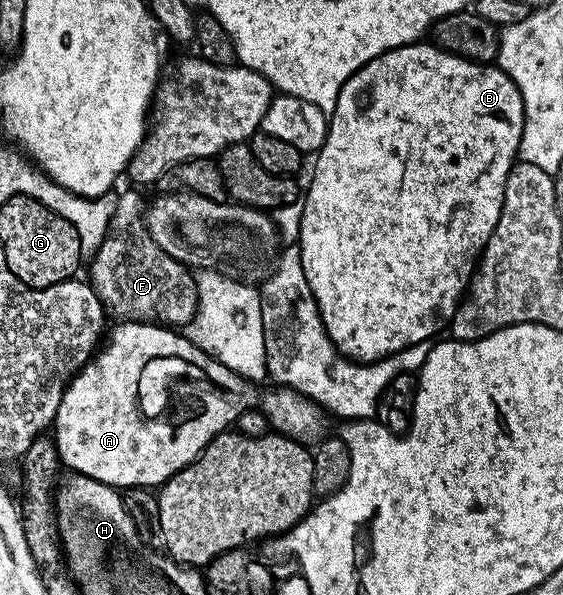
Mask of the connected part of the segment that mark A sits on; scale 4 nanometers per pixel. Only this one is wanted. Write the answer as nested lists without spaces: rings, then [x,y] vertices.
[[[126,321],[117,323],[113,329],[113,334],[100,346],[99,352],[82,367],[79,373],[73,374],[73,380],[65,388],[63,399],[57,408],[57,418],[51,426],[51,436],[57,443],[57,454],[61,457],[62,466],[66,470],[81,473],[85,477],[95,479],[104,485],[111,485],[118,491],[135,489],[138,487],[160,487],[166,481],[170,481],[180,469],[187,467],[193,460],[201,454],[219,434],[226,432],[229,425],[240,422],[244,409],[253,409],[260,399],[261,393],[249,381],[244,381],[242,374],[238,370],[229,368],[224,361],[216,361],[214,357],[208,357],[203,350],[195,347],[184,332],[173,327],[166,327],[161,323],[150,323],[147,321]]]

